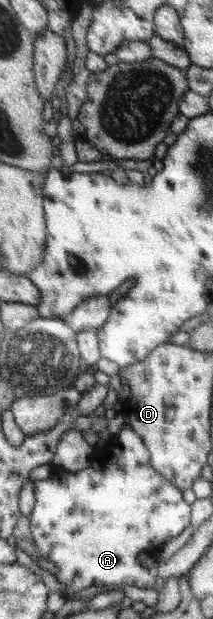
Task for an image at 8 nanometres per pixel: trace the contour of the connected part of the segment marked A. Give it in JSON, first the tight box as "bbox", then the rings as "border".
{"bbox":[28,423,190,594],"border":[[[126,423],[113,437],[115,443],[111,451],[103,455],[105,459],[99,471],[95,471],[95,463],[76,472],[52,466],[47,479],[33,481],[34,506],[28,515],[30,534],[39,555],[57,567],[54,577],[65,589],[65,594],[119,584],[139,591],[156,588],[155,573],[142,567],[137,555],[150,545],[164,544],[177,537],[190,525],[190,505],[183,501],[178,487],[151,467],[150,455],[142,439]]]}

